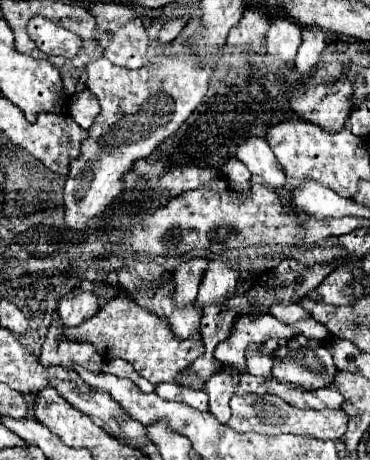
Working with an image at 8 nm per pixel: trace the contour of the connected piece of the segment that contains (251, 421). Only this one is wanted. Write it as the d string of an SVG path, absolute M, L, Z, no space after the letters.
M233 396L231 398L233 416L227 422L237 432L261 432L261 434L299 434L313 436L321 440L339 440L345 430L349 416L343 410L299 410L289 406L277 396Z

